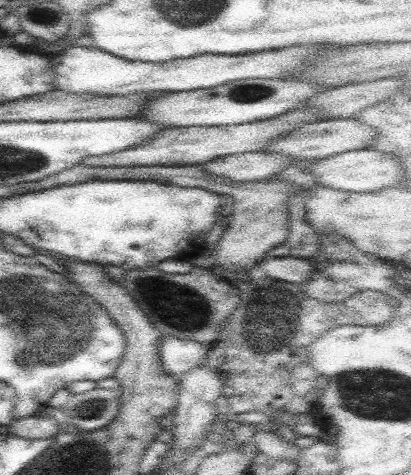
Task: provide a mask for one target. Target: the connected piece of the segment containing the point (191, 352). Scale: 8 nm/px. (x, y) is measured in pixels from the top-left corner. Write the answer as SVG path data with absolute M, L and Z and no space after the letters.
M163 335L159 354L163 366L175 377L182 378L194 367L202 365L208 357L209 346L193 340L182 340Z

